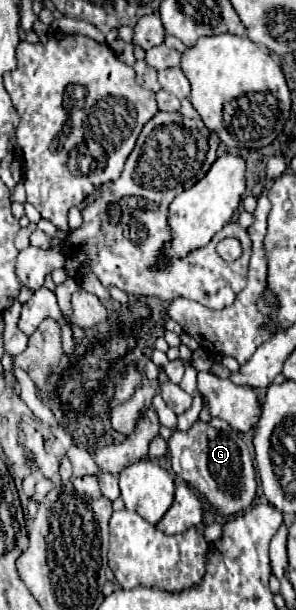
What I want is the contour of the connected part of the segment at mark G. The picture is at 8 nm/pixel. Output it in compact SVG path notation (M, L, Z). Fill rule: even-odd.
M195 422L187 432L173 432L167 440L171 466L201 498L205 498L219 516L233 516L247 510L257 492L253 456L243 432L215 430L211 424Z

